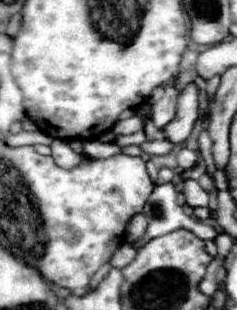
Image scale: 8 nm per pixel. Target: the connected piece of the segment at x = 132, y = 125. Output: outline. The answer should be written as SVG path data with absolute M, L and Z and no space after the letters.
M132 115L132 117L128 117L128 119L120 119L116 125L114 125L114 133L116 135L130 135L130 133L136 133L136 131L140 131L140 127L142 127L142 119L138 117L138 115Z

